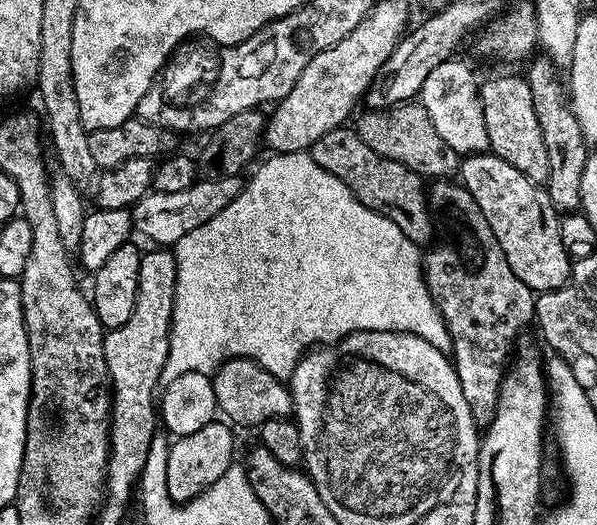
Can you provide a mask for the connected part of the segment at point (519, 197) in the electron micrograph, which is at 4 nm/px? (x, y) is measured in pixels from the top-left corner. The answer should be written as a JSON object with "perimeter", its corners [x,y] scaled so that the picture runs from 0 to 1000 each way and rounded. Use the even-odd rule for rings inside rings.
{"perimeter":[[[822,288],[784,293],[774,305],[769,345],[789,379],[802,387],[809,417],[816,417],[822,440],[829,440],[829,455],[836,455],[849,501],[856,501],[856,516],[863,516],[894,560],[930,554],[951,539],[956,493],[936,448],[940,413],[911,356],[883,341],[876,326],[863,326],[856,310],[836,303]]]}

